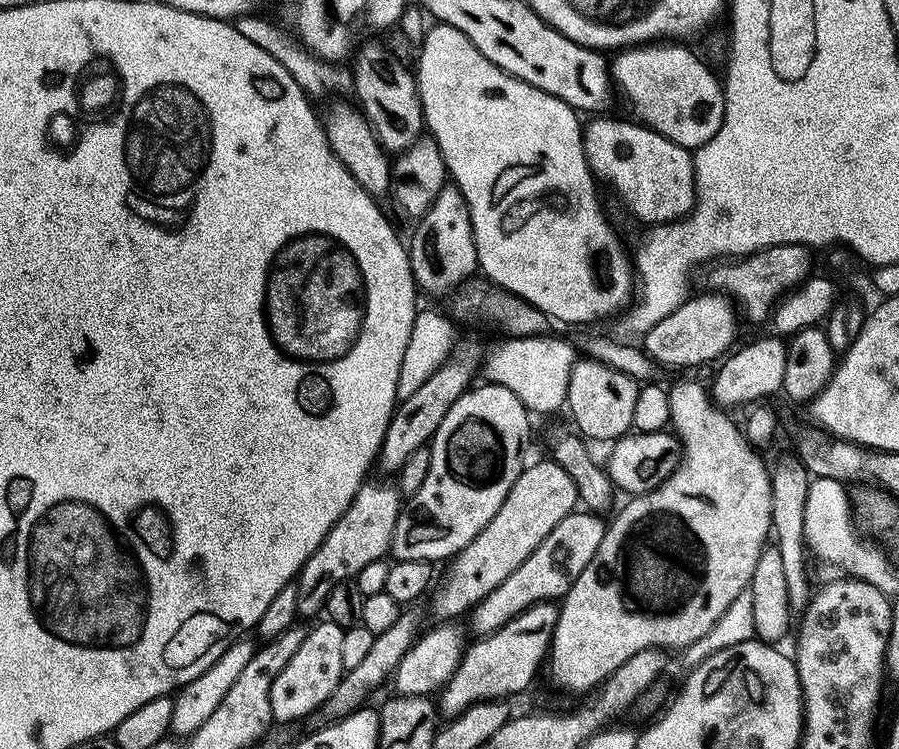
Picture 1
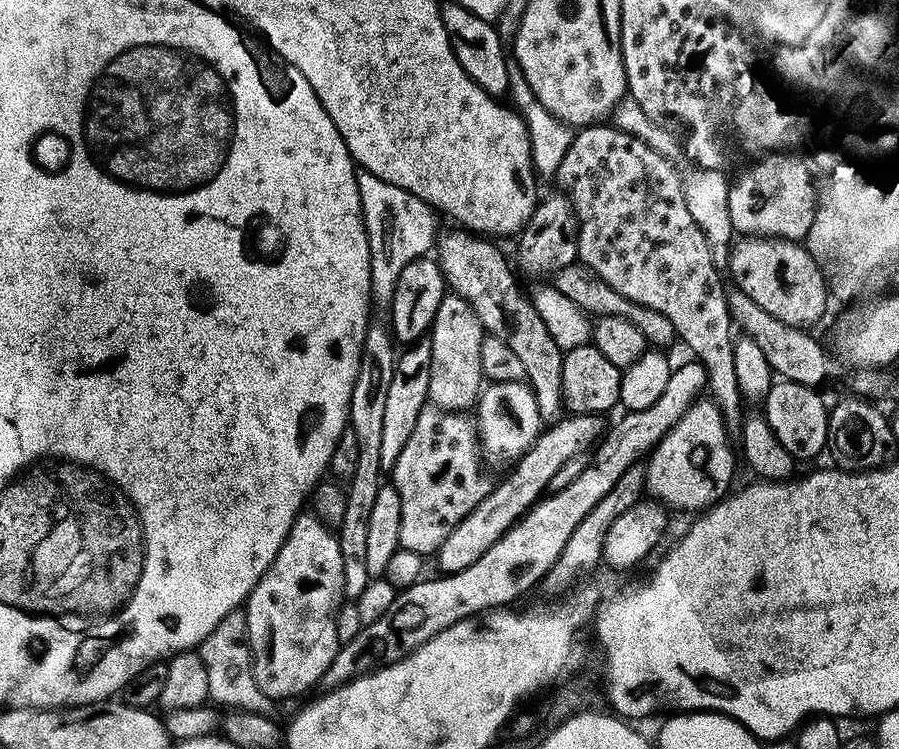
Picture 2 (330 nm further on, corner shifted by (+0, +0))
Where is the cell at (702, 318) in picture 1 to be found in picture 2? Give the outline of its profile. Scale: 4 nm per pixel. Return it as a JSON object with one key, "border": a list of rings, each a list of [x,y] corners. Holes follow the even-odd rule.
{"border":[[[568,414],[543,429],[531,448],[513,465],[514,470],[507,480],[502,483],[499,481],[488,496],[466,518],[460,520],[458,526],[443,540],[442,546],[436,551],[439,571],[449,575],[473,565],[543,497],[559,467],[564,466],[574,456],[585,455],[601,441],[608,428],[605,420],[607,419],[602,414]]]}

